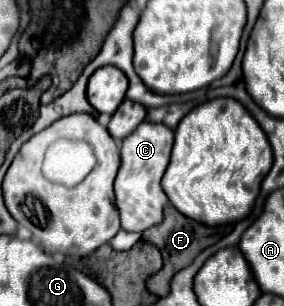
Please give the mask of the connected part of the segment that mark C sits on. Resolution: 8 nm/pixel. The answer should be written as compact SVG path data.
M144 120L120 146L122 166L114 184L116 204L122 218L122 228L130 232L144 232L150 226L162 222L164 206L170 202L162 190L162 176L170 162L174 144L174 130L164 124L152 124Z

